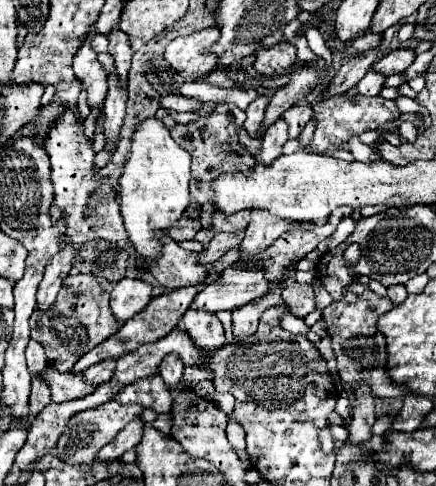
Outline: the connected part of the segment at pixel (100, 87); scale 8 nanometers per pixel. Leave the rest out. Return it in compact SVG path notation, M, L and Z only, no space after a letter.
M96 23L90 25L84 43L74 55L74 73L82 81L88 91L90 107L102 107L108 91L108 79L104 73L104 65L98 61L98 53L92 49L92 39L96 35Z

